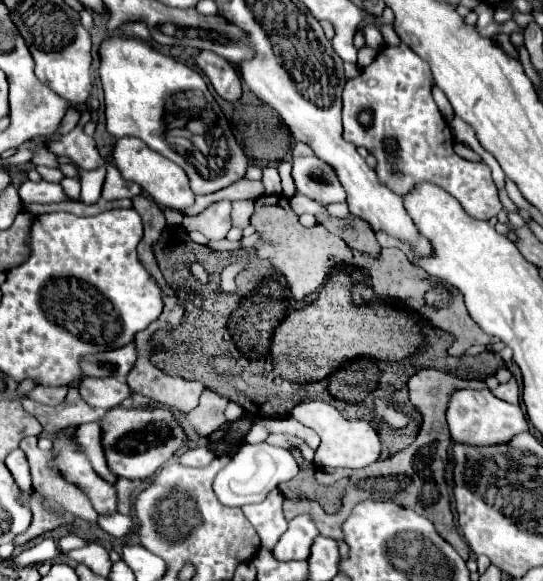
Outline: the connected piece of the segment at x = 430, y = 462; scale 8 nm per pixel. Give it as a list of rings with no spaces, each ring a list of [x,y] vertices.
[[[433,368],[421,370],[409,380],[409,398],[417,406],[417,410],[423,414],[423,424],[421,424],[417,440],[407,450],[397,452],[391,458],[377,460],[371,466],[365,466],[359,470],[347,470],[345,478],[349,478],[349,490],[343,498],[343,508],[333,516],[317,514],[317,518],[327,518],[327,536],[329,538],[343,540],[341,526],[357,502],[367,500],[367,498],[393,500],[399,506],[411,508],[417,514],[433,520],[441,538],[445,538],[461,554],[463,560],[469,558],[469,546],[455,528],[455,520],[453,520],[453,512],[451,512],[451,496],[449,496],[447,482],[445,482],[445,468],[451,460],[451,456],[449,456],[451,436],[449,436],[447,420],[445,420],[445,410],[447,410],[451,392],[461,390],[461,388],[477,388],[479,390],[479,388],[487,388],[487,384],[481,380],[461,380],[453,374],[433,370]]]

